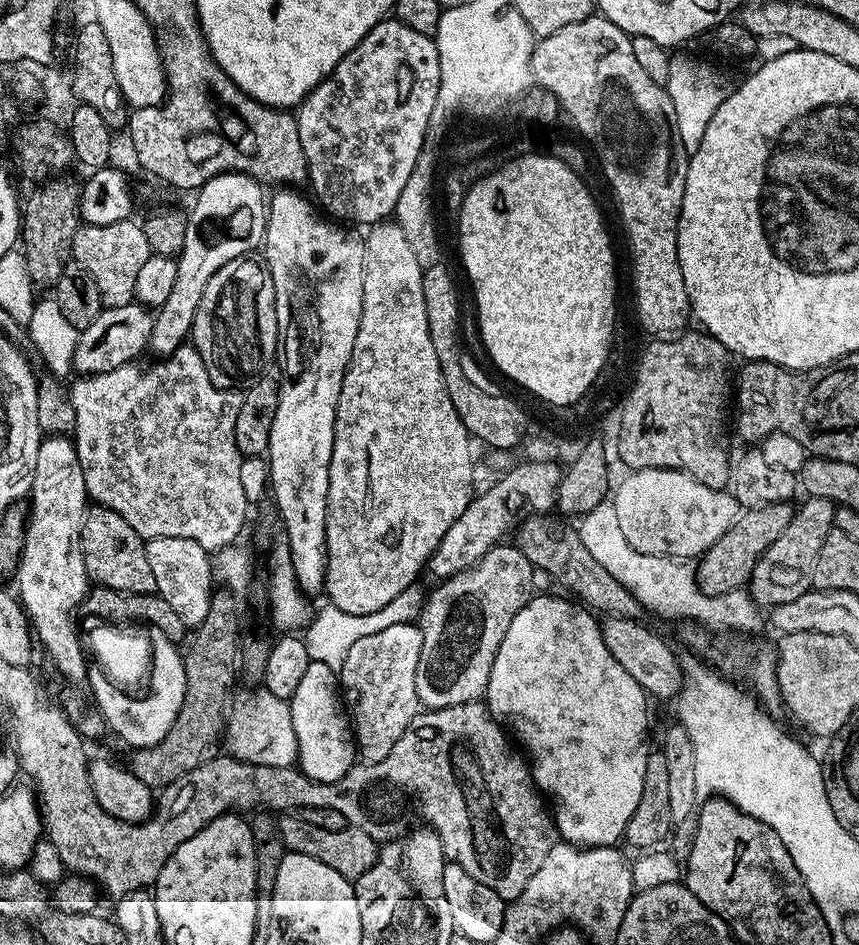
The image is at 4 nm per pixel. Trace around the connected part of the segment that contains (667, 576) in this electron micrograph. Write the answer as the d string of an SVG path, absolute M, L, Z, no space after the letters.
M603 502L594 506L582 516L579 522L581 524L578 524L578 531L586 550L590 550L590 555L602 566L606 566L606 570L610 570L610 574L614 574L614 578L618 578L618 582L622 582L622 586L626 586L630 594L634 594L634 598L638 598L641 609L648 611L649 608L650 611L657 612L668 620L701 620L704 624L717 624L720 627L717 629L720 630L739 630L744 634L756 634L752 632L759 630L762 612L747 591L737 590L721 596L707 596L702 594L702 590L696 585L696 569L691 563L683 559L673 559L670 556L651 556L634 550L622 534L617 511L612 502Z

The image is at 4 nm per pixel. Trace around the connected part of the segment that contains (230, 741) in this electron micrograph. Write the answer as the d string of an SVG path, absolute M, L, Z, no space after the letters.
M263 686L253 687L252 692L237 691L231 697L226 713L226 748L238 760L258 766L293 767L299 761L298 734L294 732L292 705L289 701L270 694Z

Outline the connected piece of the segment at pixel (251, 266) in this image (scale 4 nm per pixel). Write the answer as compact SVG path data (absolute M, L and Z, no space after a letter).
M252 259L234 260L222 266L206 283L194 314L190 343L202 354L210 382L219 388L239 389L252 382L247 380L254 379L271 362L276 348L278 352L280 331L274 282L267 267L259 259Z

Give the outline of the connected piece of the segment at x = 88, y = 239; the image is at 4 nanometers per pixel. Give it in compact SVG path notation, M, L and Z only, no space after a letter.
M135 219L122 222L110 222L110 226L90 226L84 224L74 234L74 242L70 253L71 259L85 268L98 285L100 302L104 308L122 307L133 303L134 281L146 258L154 255L150 242L146 242L146 234Z

